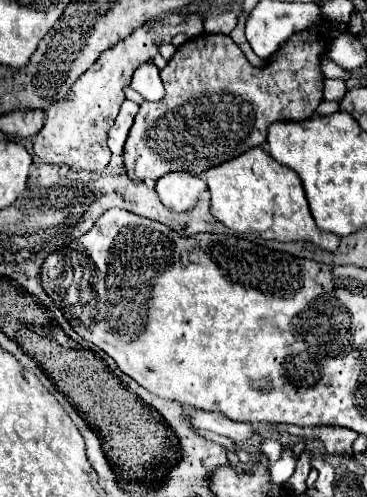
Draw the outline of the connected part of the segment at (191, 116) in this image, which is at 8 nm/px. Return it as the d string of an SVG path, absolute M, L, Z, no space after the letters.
M320 18L316 26L312 28L306 28L304 32L296 32L292 38L288 38L288 42L284 46L280 46L270 58L274 58L274 66L262 66L262 68L254 68L246 56L242 54L242 50L234 44L234 40L230 36L224 36L224 34L200 34L196 38L190 38L186 44L182 44L176 54L168 60L166 68L160 72L160 78L164 82L164 88L166 88L166 94L160 102L142 102L140 104L140 110L134 118L134 126L130 128L130 134L128 134L128 140L126 140L126 146L124 146L124 166L126 170L130 170L136 180L158 180L158 176L164 176L164 172L176 172L176 170L186 170L186 172L196 172L196 174L202 174L204 170L212 168L212 166L218 166L226 160L232 160L236 156L240 156L242 152L254 148L254 146L262 146L266 142L266 130L272 122L276 120L304 120L304 118L310 118L318 104L324 100L322 96L322 88L324 88L324 74L320 70L320 60L322 56L328 52L328 46L332 42L334 36L330 36L332 28L330 28L330 22L326 18Z

